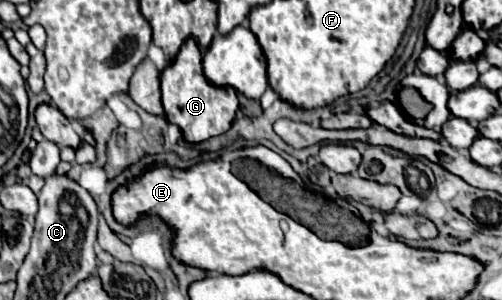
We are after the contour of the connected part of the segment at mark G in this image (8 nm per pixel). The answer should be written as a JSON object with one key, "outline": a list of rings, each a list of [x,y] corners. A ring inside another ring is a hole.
{"outline":[[[188,39],[174,61],[162,71],[162,105],[168,123],[180,127],[188,143],[202,143],[210,137],[222,135],[232,127],[238,111],[238,95],[232,87],[214,87],[202,73],[202,51],[194,39]]]}

